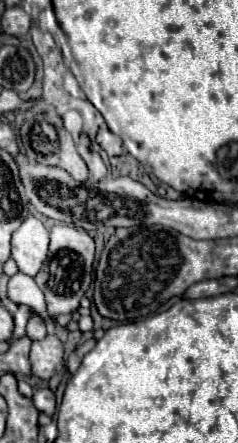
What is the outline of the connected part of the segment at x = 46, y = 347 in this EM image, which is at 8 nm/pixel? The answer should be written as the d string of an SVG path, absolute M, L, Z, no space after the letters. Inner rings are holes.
M45 336L43 340L37 340L31 344L31 370L33 376L41 380L49 380L57 374L61 362L63 362L63 344L57 336Z

